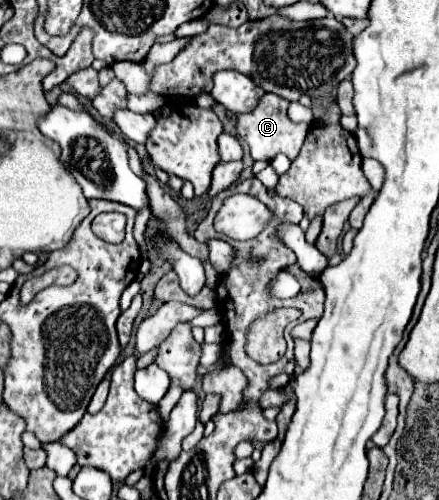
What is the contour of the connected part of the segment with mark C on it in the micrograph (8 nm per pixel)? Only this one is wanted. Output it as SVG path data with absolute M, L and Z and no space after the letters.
M264 93L262 99L258 101L256 109L236 117L238 137L242 141L246 141L246 145L250 147L250 155L252 155L254 161L258 161L258 159L272 161L278 153L284 153L290 159L298 157L298 153L302 149L302 143L304 143L304 137L306 137L306 131L308 131L310 125L306 125L306 123L292 123L288 119L288 115L286 115L286 109L288 109L288 101L286 99L276 97L274 93Z

